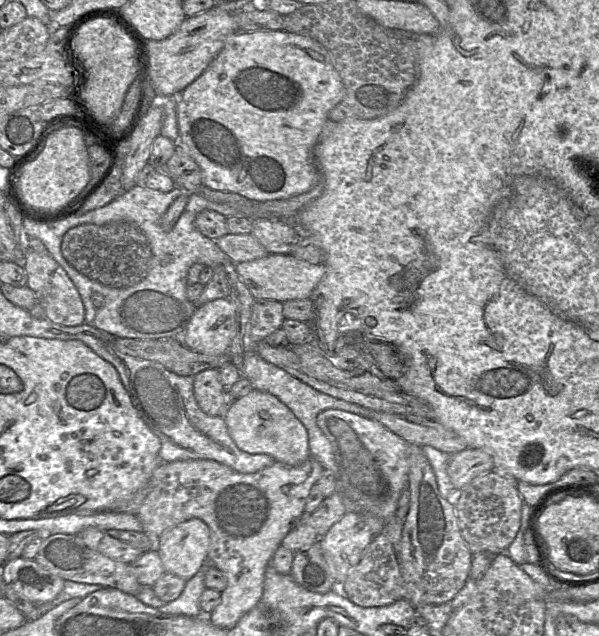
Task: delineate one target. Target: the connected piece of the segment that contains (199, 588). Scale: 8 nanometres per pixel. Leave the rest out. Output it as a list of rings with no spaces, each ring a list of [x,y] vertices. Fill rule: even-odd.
[[[203,568],[186,581],[186,585],[177,599],[164,604],[157,610],[169,615],[185,615],[189,617],[203,615],[199,600],[205,588]]]

